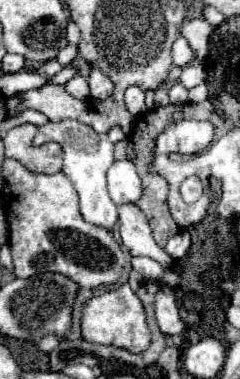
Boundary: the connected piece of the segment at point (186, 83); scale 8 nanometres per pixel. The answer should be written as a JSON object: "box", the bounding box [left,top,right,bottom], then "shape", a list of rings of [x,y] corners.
{"box":[178,66,206,90],"shape":[[[188,66],[188,68],[182,70],[178,82],[180,82],[184,88],[190,90],[190,88],[202,84],[204,78],[206,78],[206,70],[204,70],[204,66]]]}

